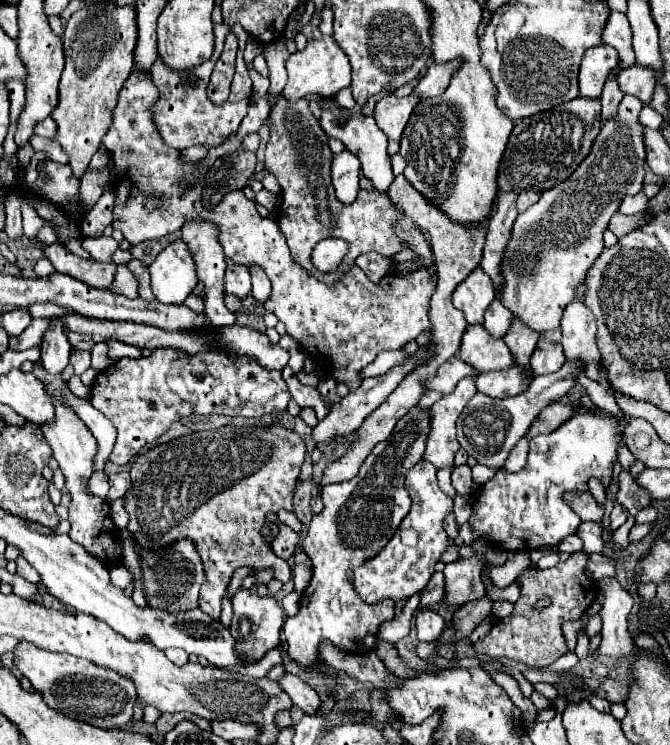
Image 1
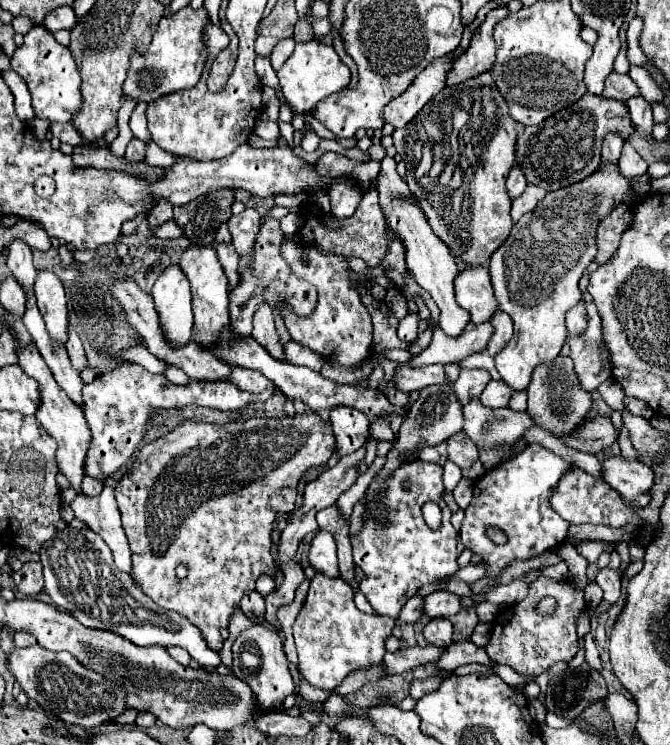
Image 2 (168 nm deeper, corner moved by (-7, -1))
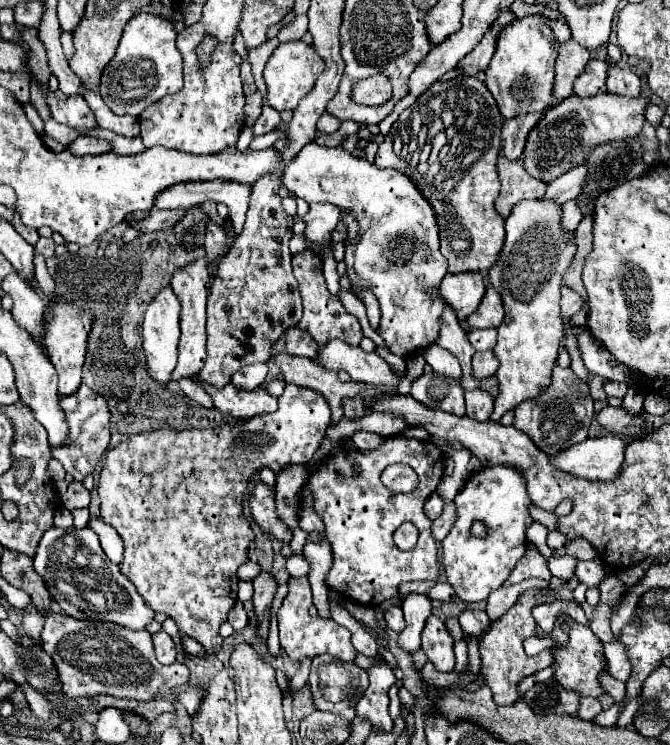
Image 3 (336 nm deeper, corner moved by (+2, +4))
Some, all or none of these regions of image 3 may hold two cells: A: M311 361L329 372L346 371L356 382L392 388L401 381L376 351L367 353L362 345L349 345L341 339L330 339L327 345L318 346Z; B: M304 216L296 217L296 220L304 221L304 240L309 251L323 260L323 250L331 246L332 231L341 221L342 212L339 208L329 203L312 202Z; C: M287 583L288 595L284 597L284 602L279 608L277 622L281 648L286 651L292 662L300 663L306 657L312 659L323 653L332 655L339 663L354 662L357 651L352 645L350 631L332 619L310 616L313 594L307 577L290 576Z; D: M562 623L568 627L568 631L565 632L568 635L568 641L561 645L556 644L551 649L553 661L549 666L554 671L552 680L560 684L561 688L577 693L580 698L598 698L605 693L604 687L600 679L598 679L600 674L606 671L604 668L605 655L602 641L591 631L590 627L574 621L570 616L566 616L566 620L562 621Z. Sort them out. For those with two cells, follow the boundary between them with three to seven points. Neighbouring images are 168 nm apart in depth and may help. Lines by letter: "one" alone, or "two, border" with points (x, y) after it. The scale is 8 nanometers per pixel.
A: one
B: one
C: one
D: one

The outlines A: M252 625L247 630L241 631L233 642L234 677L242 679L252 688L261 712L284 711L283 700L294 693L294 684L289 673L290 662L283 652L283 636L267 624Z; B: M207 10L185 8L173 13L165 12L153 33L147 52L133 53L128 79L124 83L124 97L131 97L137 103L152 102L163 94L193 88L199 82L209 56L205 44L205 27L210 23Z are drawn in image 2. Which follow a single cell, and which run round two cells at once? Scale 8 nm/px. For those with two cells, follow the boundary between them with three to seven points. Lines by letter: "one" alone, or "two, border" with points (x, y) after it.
A: one
B: one

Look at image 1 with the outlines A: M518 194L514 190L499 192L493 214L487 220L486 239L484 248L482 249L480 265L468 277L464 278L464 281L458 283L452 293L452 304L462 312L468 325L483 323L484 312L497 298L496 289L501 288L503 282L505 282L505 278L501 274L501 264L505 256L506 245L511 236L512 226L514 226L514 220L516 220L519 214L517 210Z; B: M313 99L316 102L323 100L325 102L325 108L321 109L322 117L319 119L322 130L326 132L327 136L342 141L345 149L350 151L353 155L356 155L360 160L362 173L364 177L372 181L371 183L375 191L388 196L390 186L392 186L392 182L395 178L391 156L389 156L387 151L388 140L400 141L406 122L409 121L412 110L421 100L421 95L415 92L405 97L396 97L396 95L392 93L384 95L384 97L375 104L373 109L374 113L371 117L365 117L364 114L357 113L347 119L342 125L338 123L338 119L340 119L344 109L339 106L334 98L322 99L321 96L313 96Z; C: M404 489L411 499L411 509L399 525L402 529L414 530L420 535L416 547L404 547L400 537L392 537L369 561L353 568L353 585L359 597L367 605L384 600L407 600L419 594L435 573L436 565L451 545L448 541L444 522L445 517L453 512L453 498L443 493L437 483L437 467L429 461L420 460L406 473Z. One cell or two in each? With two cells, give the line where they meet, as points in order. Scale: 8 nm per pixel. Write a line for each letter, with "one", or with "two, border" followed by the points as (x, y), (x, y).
A: two, border (479, 265), (489, 277), (496, 288)
B: two, border (373, 116), (375, 124), (389, 139)
C: one

